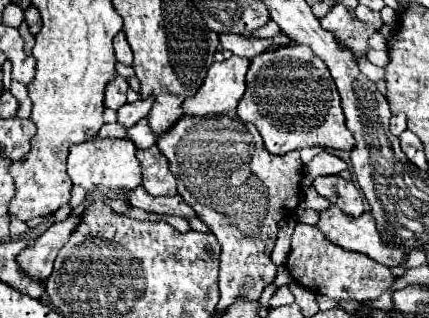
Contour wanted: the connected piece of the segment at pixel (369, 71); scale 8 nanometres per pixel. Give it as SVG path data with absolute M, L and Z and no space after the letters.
M362 56L362 58L358 60L358 66L360 66L360 72L362 72L368 80L372 80L372 82L378 82L378 80L384 78L384 70L378 68L378 66L374 66L374 64L370 64L366 56Z

